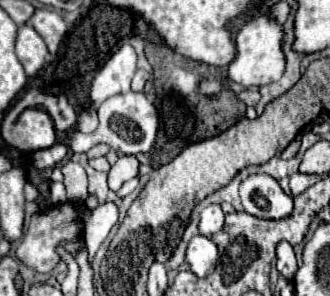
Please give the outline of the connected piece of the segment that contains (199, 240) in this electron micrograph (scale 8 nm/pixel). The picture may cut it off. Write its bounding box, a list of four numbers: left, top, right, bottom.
[186,236,218,278]

